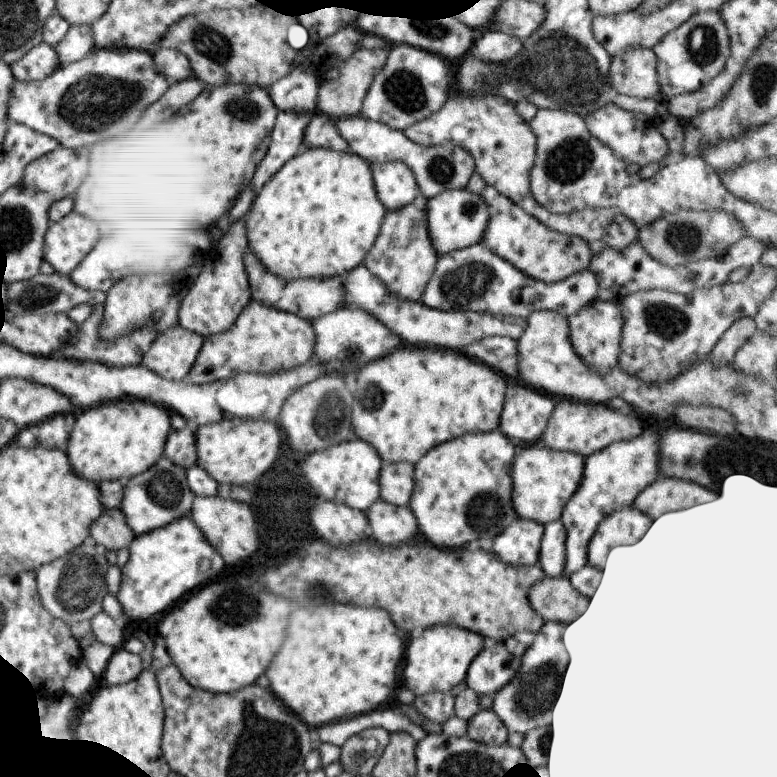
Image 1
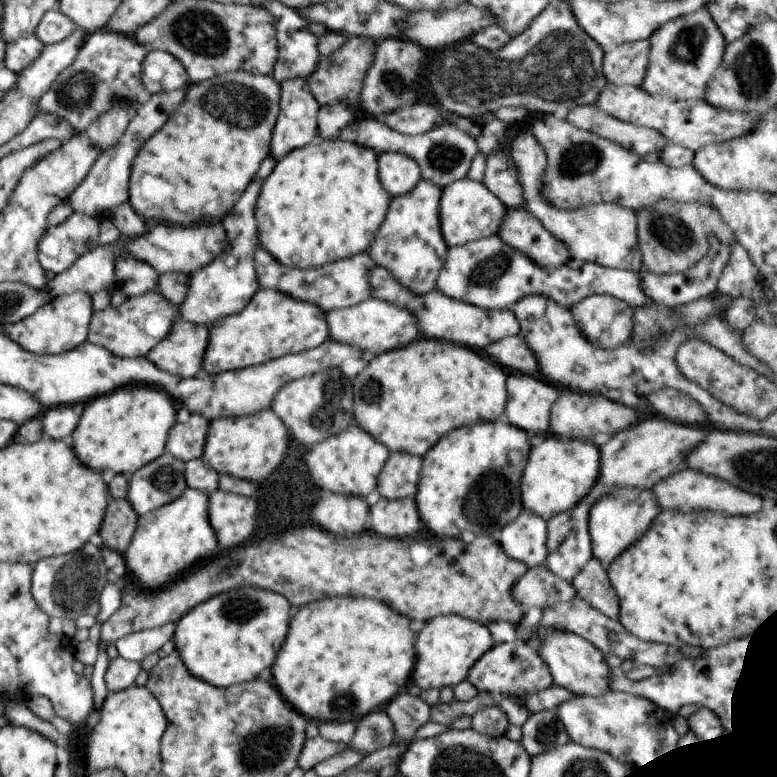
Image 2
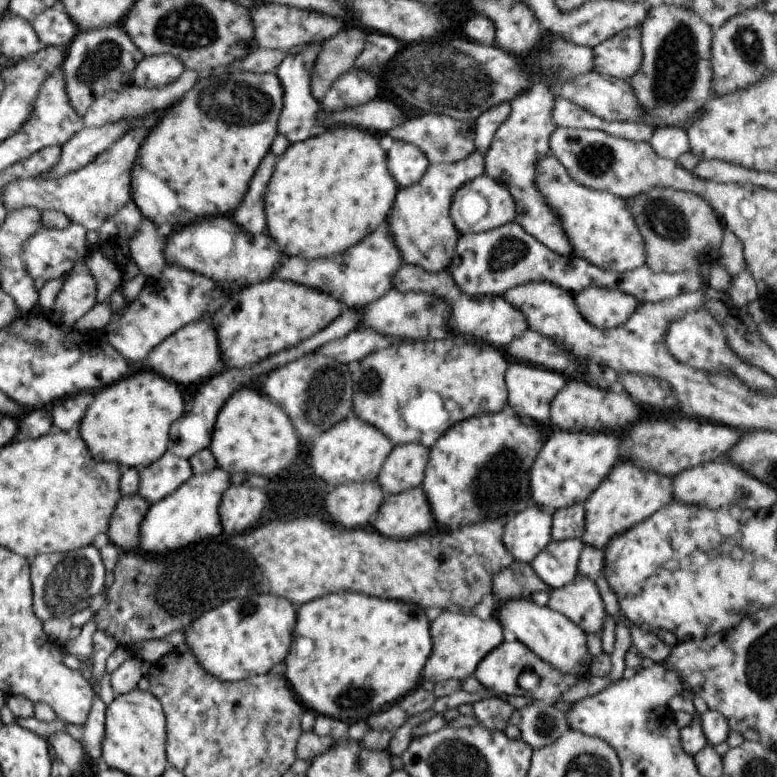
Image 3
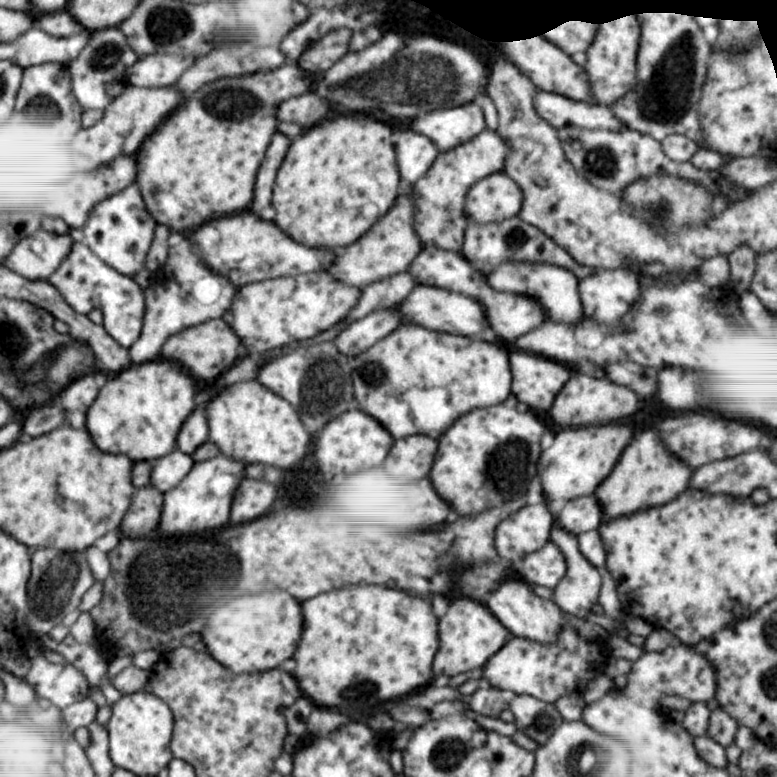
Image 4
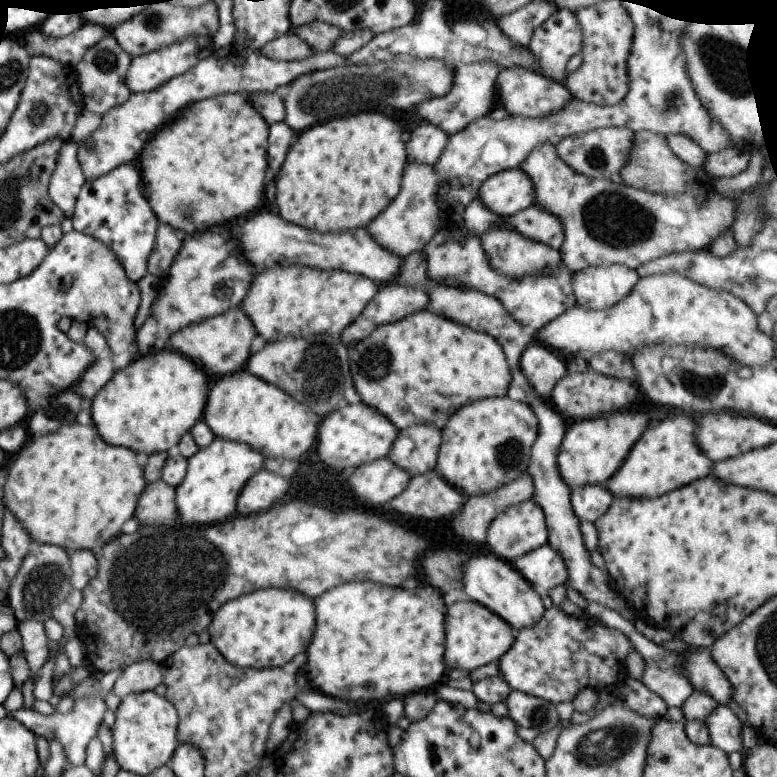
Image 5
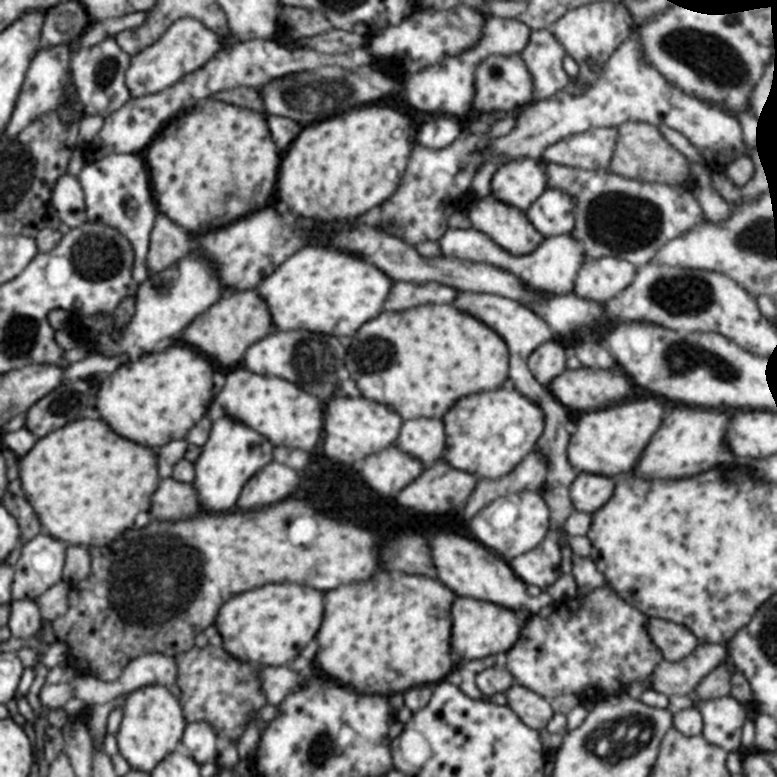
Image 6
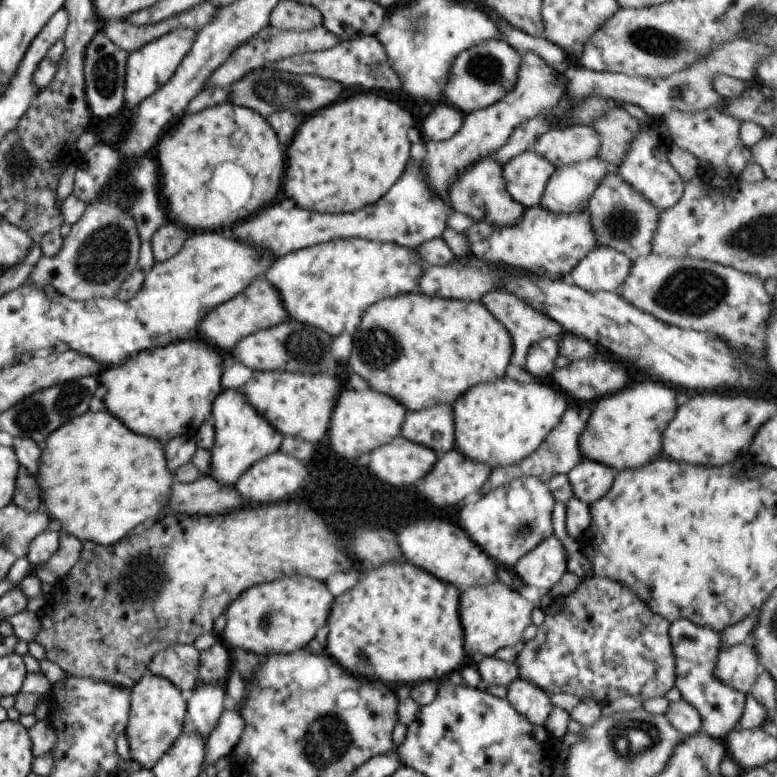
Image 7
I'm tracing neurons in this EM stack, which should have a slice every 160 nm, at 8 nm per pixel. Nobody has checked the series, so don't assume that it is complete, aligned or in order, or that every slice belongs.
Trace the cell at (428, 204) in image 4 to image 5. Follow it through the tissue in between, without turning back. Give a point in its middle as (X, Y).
(661, 100)

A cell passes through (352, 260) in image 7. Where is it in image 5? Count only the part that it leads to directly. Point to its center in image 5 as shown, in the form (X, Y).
(283, 303)

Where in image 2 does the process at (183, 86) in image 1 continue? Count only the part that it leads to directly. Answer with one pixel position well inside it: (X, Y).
(107, 187)

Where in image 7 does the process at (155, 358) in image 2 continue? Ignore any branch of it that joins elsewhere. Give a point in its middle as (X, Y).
(259, 308)

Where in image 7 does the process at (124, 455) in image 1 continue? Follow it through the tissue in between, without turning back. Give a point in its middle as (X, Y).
(168, 392)

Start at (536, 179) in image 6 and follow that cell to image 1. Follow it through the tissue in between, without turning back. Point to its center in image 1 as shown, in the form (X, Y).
(456, 220)

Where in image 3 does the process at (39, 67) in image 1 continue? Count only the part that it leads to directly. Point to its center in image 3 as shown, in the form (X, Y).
(13, 38)

